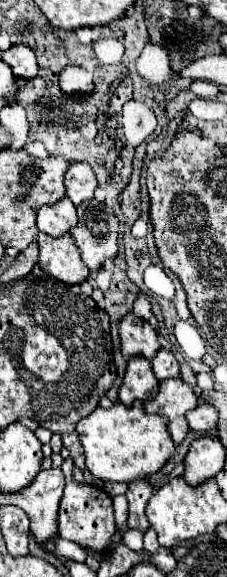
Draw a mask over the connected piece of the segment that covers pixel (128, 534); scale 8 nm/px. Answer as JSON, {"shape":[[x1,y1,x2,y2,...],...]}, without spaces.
{"shape":[[128,529,122,537,122,543,131,550,140,552,143,549,143,536,144,533,139,530]]}

